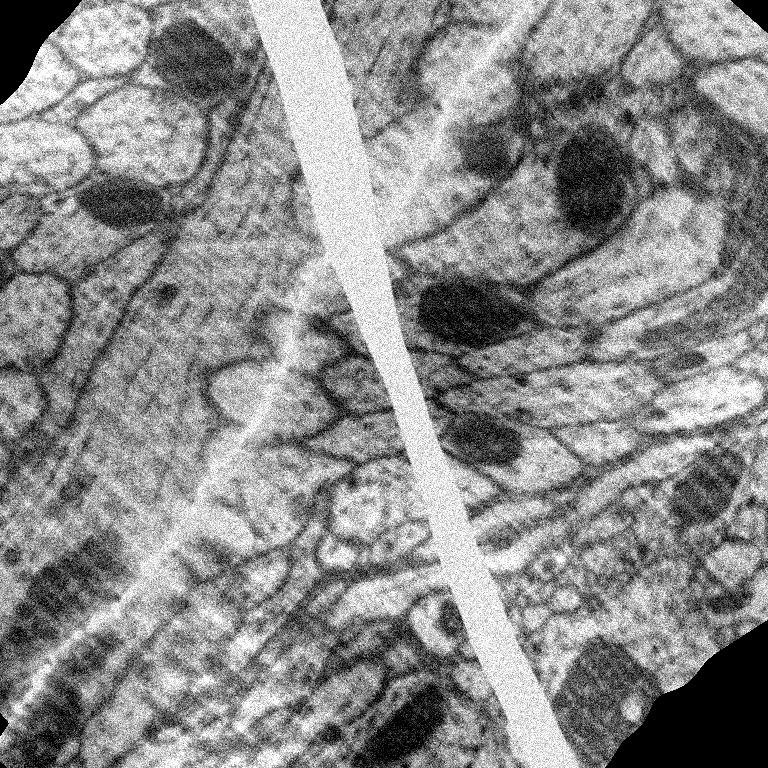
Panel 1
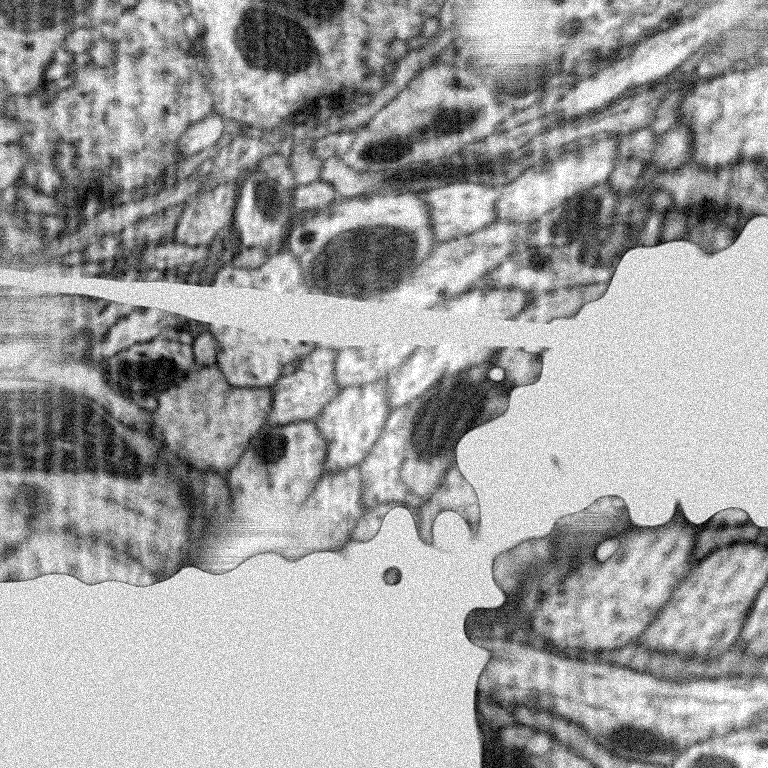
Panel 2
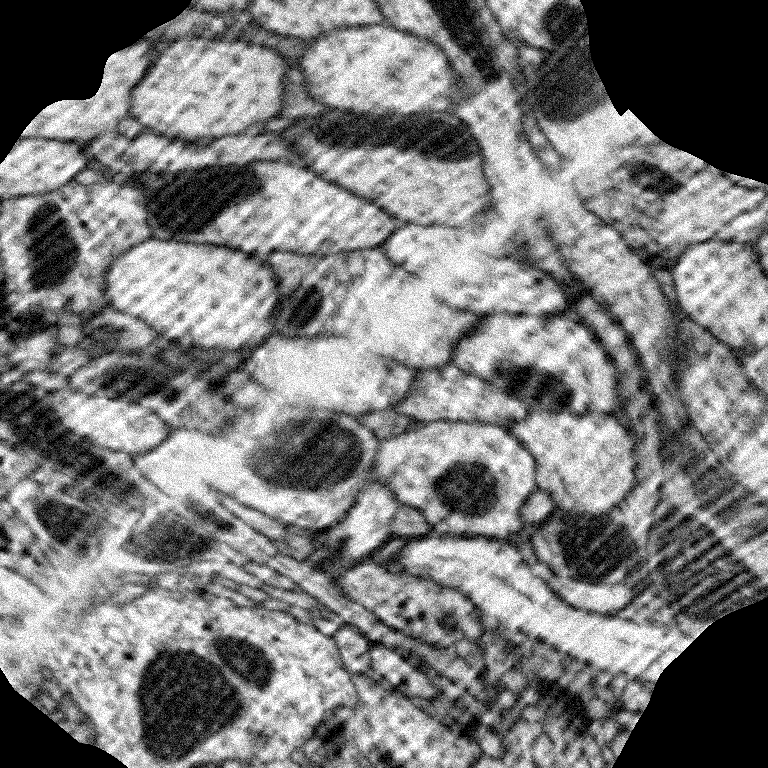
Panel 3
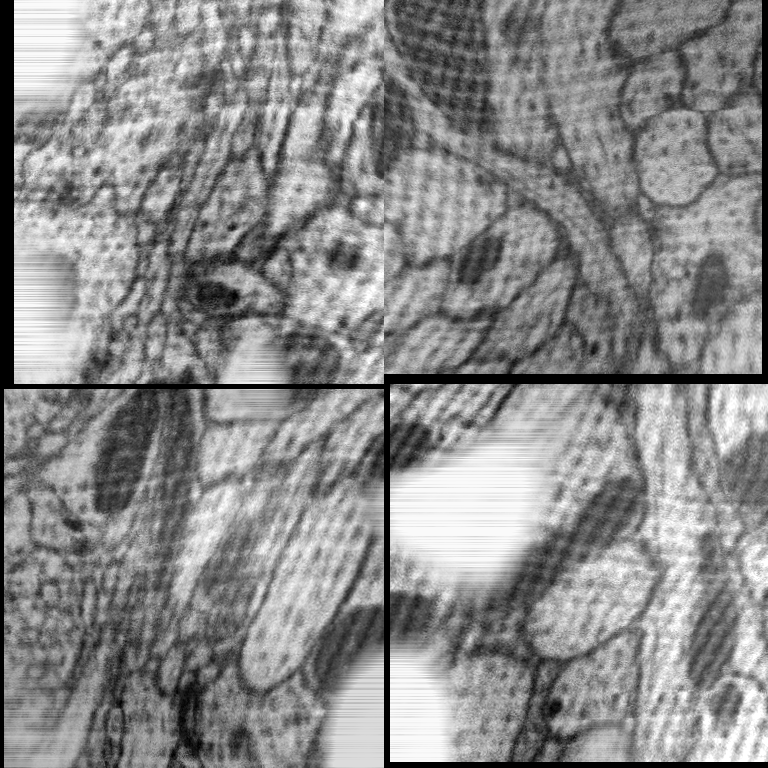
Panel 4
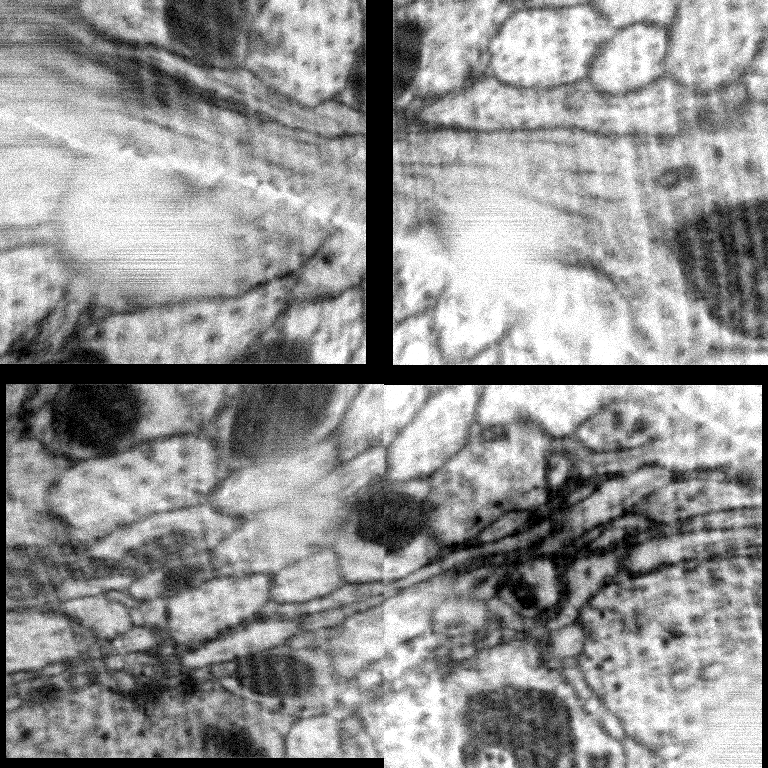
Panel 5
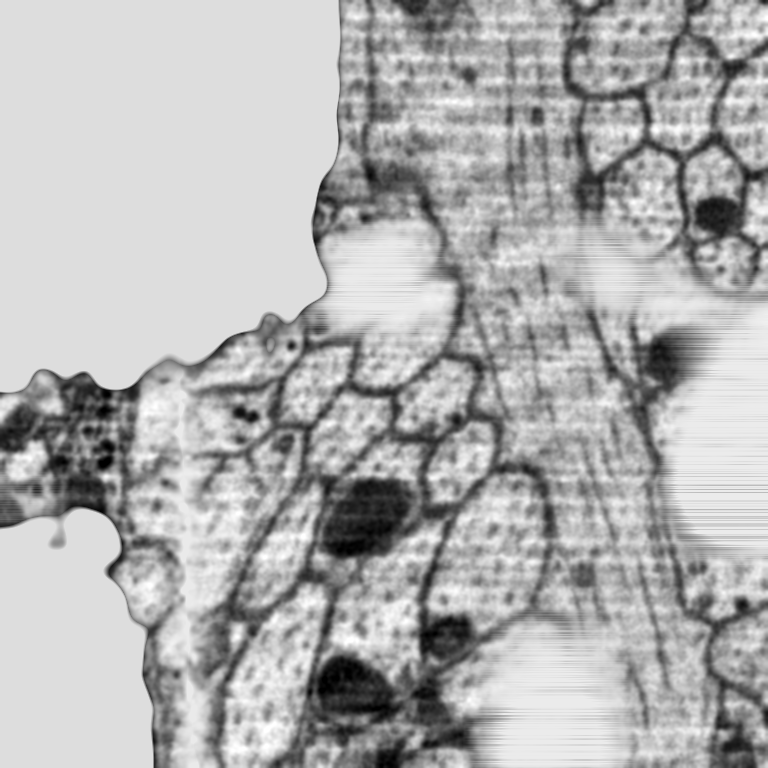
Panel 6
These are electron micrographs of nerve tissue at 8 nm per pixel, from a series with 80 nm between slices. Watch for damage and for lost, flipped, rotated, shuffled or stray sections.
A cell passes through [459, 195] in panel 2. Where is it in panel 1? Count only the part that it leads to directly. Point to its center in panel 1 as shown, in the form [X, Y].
[596, 445]

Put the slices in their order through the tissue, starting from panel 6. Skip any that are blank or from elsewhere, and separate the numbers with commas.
6, 1, 5, 2, 4, 3

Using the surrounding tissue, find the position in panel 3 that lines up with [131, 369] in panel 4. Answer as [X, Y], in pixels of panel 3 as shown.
[213, 570]

